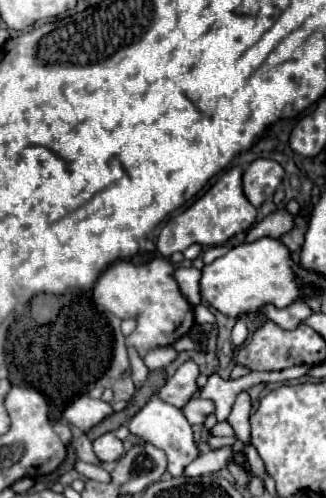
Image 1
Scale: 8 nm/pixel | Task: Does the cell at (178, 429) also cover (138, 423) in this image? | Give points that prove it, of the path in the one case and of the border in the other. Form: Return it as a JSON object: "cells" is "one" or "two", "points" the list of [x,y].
{"cells":"one","points":[[158,422]]}

